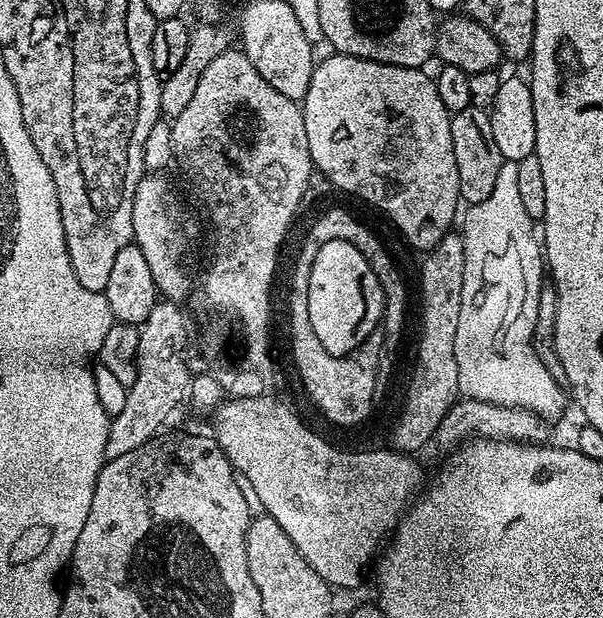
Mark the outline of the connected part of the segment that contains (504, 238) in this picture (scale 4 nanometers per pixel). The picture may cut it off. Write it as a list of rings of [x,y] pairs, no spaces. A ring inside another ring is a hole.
[[[513,162],[502,163],[499,170],[499,178],[495,178],[495,187],[491,189],[491,194],[487,198],[483,198],[483,202],[468,205],[469,213],[465,216],[465,228],[463,227],[463,246],[465,247],[465,265],[463,266],[463,298],[459,306],[459,330],[455,330],[455,348],[469,348],[469,352],[465,352],[465,356],[455,356],[455,362],[461,360],[459,368],[459,382],[457,383],[460,395],[471,399],[482,400],[485,403],[498,404],[501,407],[522,408],[525,411],[534,412],[535,415],[543,420],[550,422],[556,421],[555,418],[565,408],[565,396],[567,400],[567,392],[564,387],[558,385],[551,378],[550,371],[539,362],[539,354],[535,354],[535,346],[533,345],[533,331],[537,325],[537,309],[531,306],[531,298],[529,302],[529,284],[525,281],[525,268],[521,265],[521,252],[517,249],[517,244],[513,241],[513,220],[529,220],[527,210],[523,210],[523,201],[519,199],[519,189],[517,187],[517,166]]]

